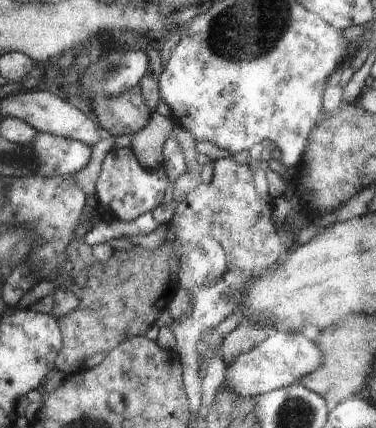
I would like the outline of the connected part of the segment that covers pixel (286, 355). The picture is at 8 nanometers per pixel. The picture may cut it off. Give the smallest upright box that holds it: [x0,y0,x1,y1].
[226,331,323,397]

